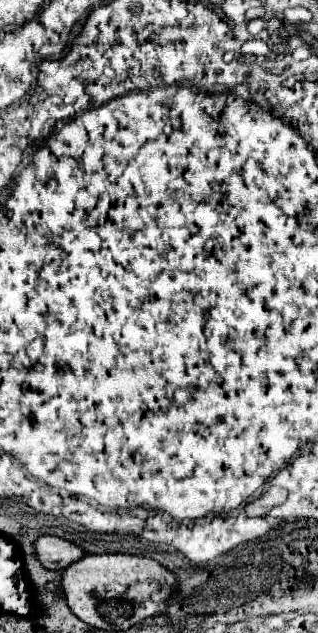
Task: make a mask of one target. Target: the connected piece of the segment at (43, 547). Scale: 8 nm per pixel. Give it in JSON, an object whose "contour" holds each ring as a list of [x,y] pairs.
{"contour":[[[42,536],[42,538],[38,538],[36,546],[38,546],[36,548],[38,558],[50,570],[64,570],[70,564],[74,564],[86,556],[86,552],[80,546],[76,546],[74,542],[68,542],[64,538],[58,538],[58,536]]]}

